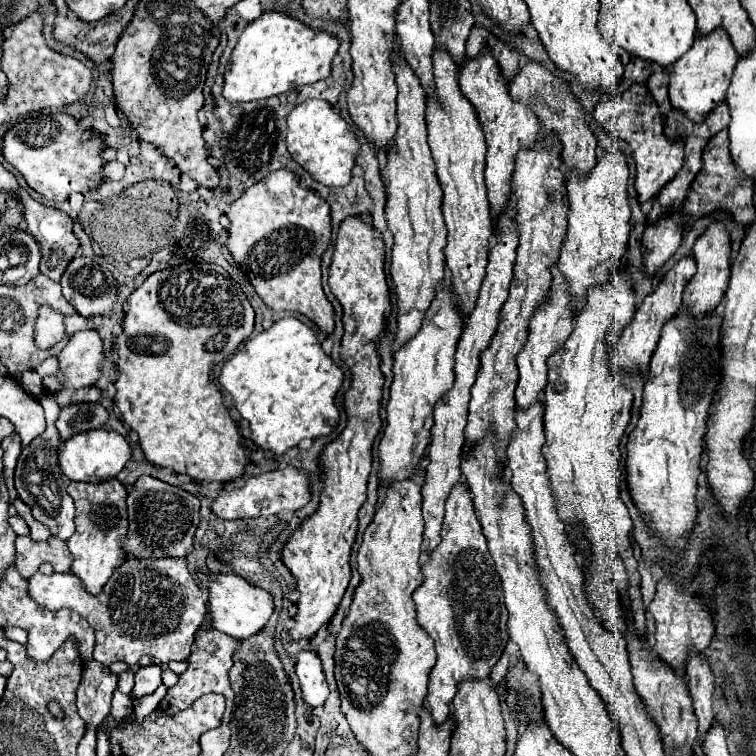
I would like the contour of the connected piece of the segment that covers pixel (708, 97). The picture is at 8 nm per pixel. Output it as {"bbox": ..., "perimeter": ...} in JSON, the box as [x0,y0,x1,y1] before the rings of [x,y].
{"bbox":[669,30,737,124],"perimeter":[[[715,30],[711,32],[711,36],[697,36],[689,52],[681,56],[671,68],[669,100],[673,110],[681,112],[693,124],[701,124],[715,110],[715,106],[725,100],[725,92],[729,88],[735,64],[737,52],[731,42],[727,42],[727,34],[723,30]]]}

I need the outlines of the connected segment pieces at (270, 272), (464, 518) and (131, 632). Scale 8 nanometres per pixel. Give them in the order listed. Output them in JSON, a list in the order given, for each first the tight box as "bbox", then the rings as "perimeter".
[{"bbox":[225,168,335,334],"perimeter":[[[281,168],[247,188],[229,206],[227,218],[231,226],[225,242],[233,260],[267,308],[275,312],[299,312],[325,334],[331,334],[335,326],[333,306],[321,286],[321,254],[331,242],[329,212],[329,204],[319,194],[301,188],[299,178]]]},{"bbox":[413,482,509,726],"perimeter":[[[459,482],[451,490],[445,502],[441,544],[423,558],[421,568],[425,580],[413,594],[417,624],[433,638],[437,652],[425,704],[435,724],[441,726],[451,716],[451,700],[459,690],[459,682],[487,678],[509,640],[501,578],[487,550],[467,484]]]},{"bbox":[29,558,207,666],"perimeter":[[[131,558],[113,572],[113,576],[109,578],[109,582],[105,584],[99,596],[91,596],[89,592],[83,592],[83,584],[79,584],[79,580],[75,580],[75,576],[71,576],[69,572],[51,574],[51,576],[37,572],[29,578],[29,592],[47,610],[69,608],[83,616],[95,628],[97,644],[95,644],[93,658],[103,666],[111,666],[115,660],[133,666],[139,662],[141,656],[149,656],[159,664],[183,662],[189,658],[195,632],[207,614],[207,602],[203,598],[203,590],[199,588],[197,580],[189,572],[185,558],[159,558],[159,560]]]}]

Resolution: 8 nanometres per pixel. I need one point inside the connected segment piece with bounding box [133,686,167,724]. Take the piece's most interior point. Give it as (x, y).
(144, 706)

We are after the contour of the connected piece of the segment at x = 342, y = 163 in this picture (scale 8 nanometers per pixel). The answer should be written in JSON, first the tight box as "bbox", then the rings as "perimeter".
{"bbox":[287,100,359,186],"perimeter":[[[305,100],[297,104],[287,116],[287,150],[291,158],[305,168],[313,180],[325,186],[347,186],[351,168],[359,154],[355,130],[339,116],[339,112],[325,100]]]}

